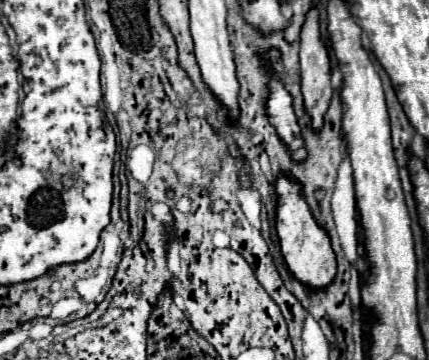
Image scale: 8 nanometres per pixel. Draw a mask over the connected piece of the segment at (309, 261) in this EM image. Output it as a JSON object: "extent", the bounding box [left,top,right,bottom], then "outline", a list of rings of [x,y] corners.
{"extent":[275,174,337,290],"outline":[[[279,174],[275,180],[275,192],[277,192],[275,228],[287,268],[299,282],[305,282],[309,290],[323,290],[325,286],[329,286],[329,282],[333,282],[337,274],[337,256],[331,248],[329,232],[323,226],[317,226],[317,220],[313,218],[313,212],[309,210],[309,204],[301,194],[301,182],[289,178],[289,174]]]}

